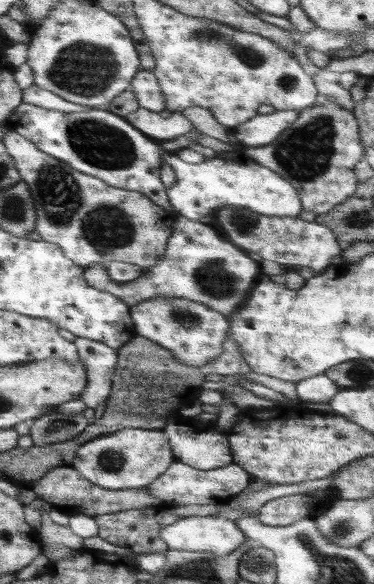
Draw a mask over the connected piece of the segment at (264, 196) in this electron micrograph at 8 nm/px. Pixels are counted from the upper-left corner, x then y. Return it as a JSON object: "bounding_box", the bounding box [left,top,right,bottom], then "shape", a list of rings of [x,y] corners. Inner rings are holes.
{"bounding_box":[166,149,302,221],"shape":[[[241,149],[216,153],[212,158],[204,158],[201,163],[188,163],[175,155],[169,156],[169,163],[177,181],[166,190],[171,206],[180,217],[199,221],[211,216],[211,212],[223,206],[249,208],[267,217],[297,217],[302,212],[297,190],[290,181],[281,178],[269,167],[255,162]]]}

